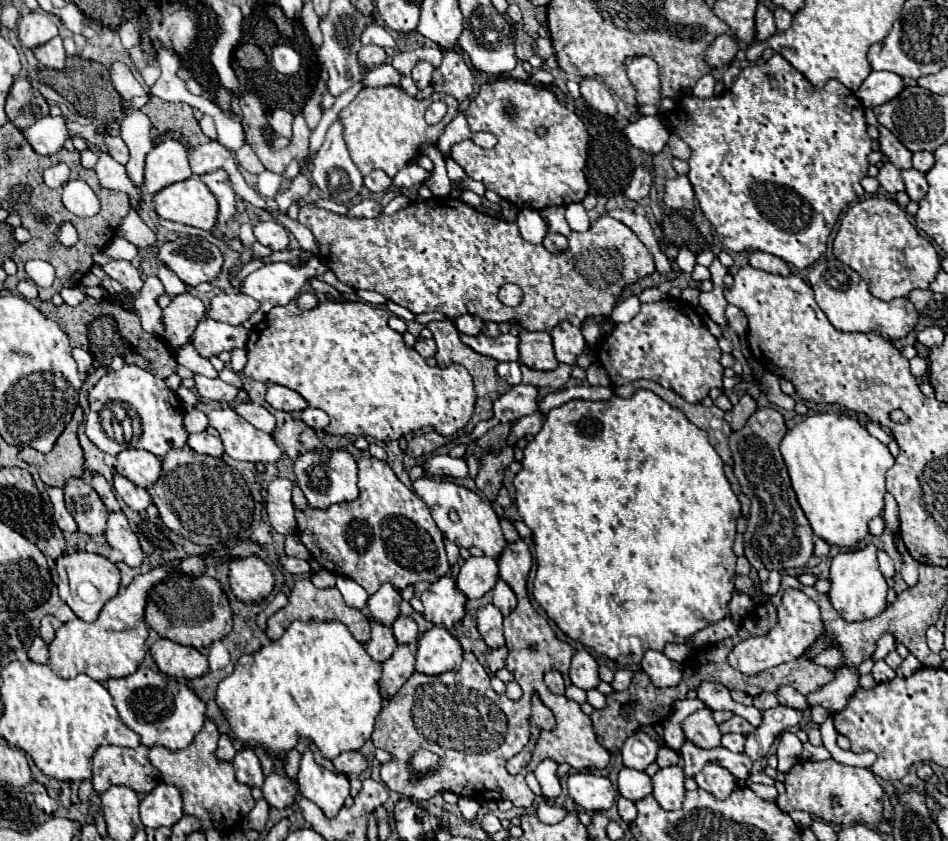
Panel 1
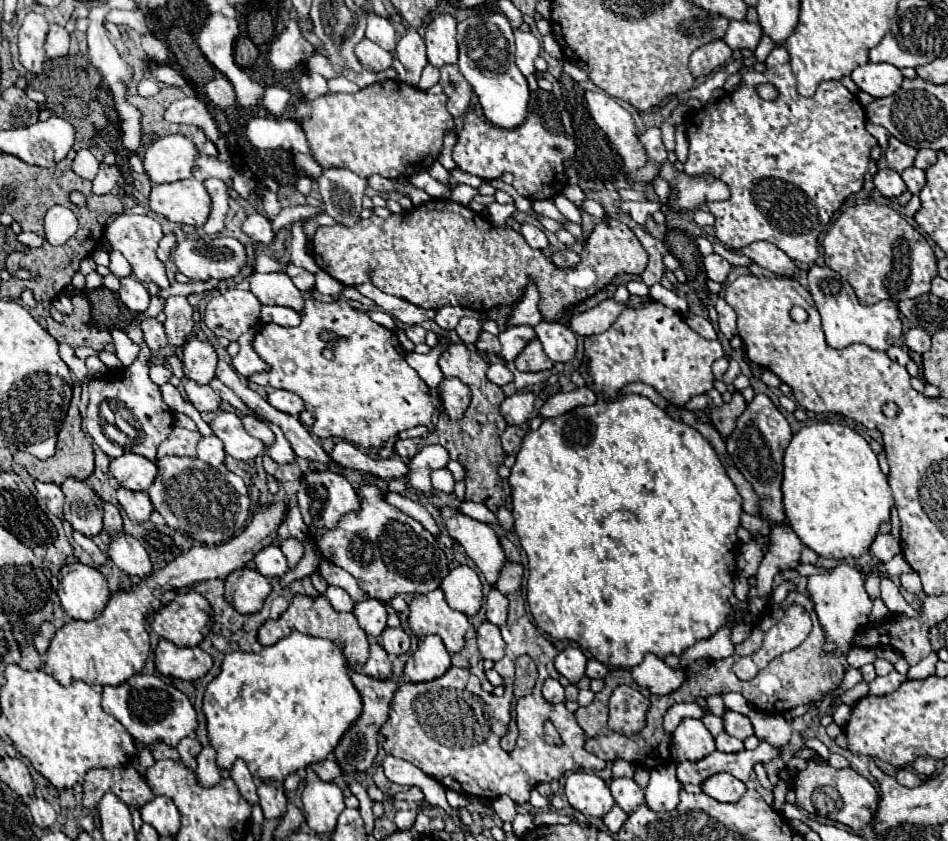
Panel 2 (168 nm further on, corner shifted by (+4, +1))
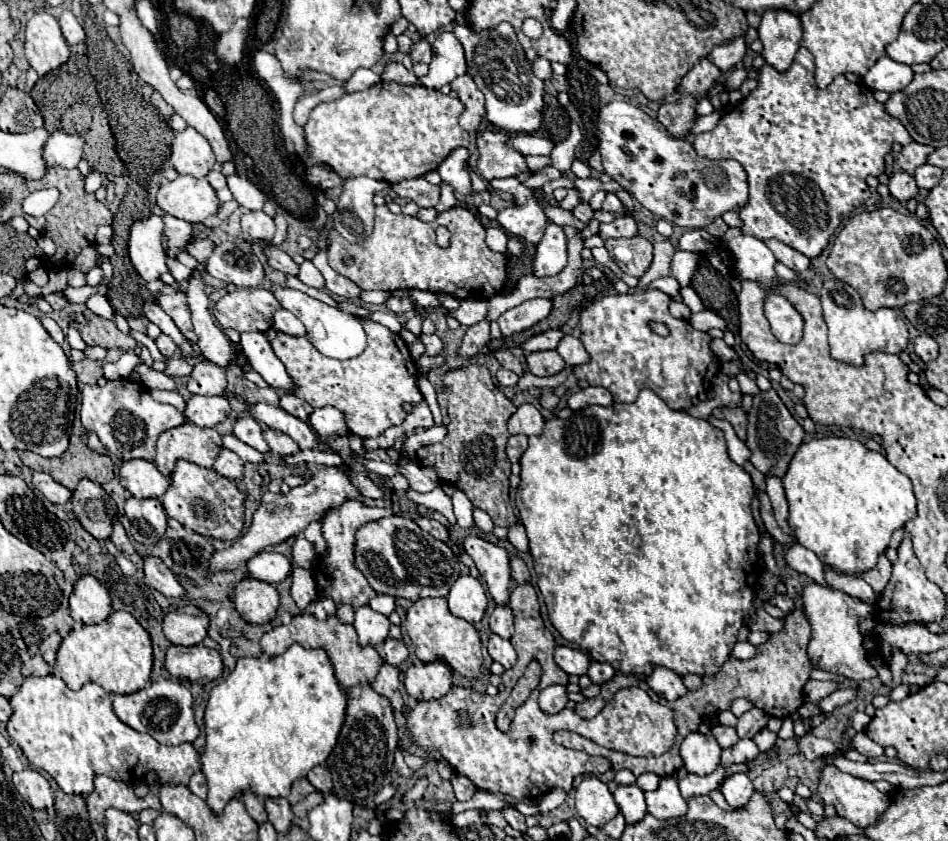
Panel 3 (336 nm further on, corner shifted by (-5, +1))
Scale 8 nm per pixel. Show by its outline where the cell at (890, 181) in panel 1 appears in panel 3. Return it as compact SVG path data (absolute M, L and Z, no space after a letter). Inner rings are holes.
M896 172L896 174L892 174L890 182L888 182L888 188L890 188L890 194L896 200L900 200L900 202L916 198L916 194L918 194L916 180L908 172Z

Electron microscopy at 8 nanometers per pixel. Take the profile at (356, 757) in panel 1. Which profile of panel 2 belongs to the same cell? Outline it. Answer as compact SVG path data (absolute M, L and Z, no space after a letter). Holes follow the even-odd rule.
M327 758L323 762L317 762L317 764L311 764L313 772L323 780L323 782L333 782L335 778L341 776L341 770L337 766L337 762L333 758Z

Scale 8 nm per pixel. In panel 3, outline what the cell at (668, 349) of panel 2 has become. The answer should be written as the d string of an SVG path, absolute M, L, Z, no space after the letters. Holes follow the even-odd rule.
M646 288L640 292L630 292L630 294L614 294L614 296L604 296L600 300L590 302L584 312L580 314L580 328L582 328L582 344L586 352L590 354L590 362L580 364L574 368L576 378L586 380L590 386L602 386L606 388L614 402L632 402L636 400L638 392L642 388L650 388L656 392L670 408L674 410L684 410L692 404L692 400L700 394L700 390L706 390L712 384L712 378L720 370L720 360L710 348L710 336L706 332L694 330L688 320L678 320L670 316L668 312L668 302L670 296L664 292ZM648 322L664 322L670 330L666 338L654 334L648 326Z

